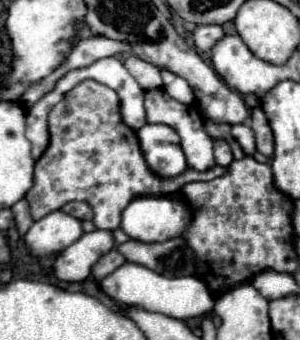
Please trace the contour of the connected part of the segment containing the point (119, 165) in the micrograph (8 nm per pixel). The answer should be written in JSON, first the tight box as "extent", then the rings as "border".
{"extent":[26,80,228,230],"border":[[[94,80],[74,86],[48,114],[50,144],[34,168],[34,184],[26,198],[34,220],[60,210],[66,202],[94,200],[94,224],[100,230],[116,230],[122,210],[138,196],[170,196],[180,186],[194,180],[214,180],[224,176],[228,168],[214,166],[206,172],[186,168],[176,178],[156,176],[138,146],[136,131],[122,124],[118,94]]]}

